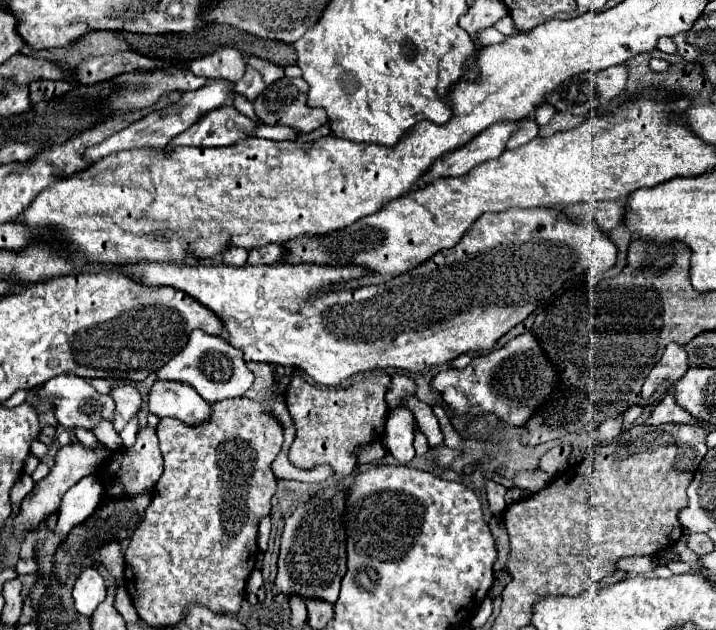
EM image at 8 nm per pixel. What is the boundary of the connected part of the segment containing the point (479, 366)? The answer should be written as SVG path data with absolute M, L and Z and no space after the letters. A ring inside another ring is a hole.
M530 332L510 340L500 350L492 350L490 354L476 356L466 368L450 368L440 372L432 386L442 392L442 398L456 414L480 416L482 412L492 412L500 416L506 426L520 428L532 410L548 398L548 390L552 390L554 374L552 366L540 364L540 346Z

